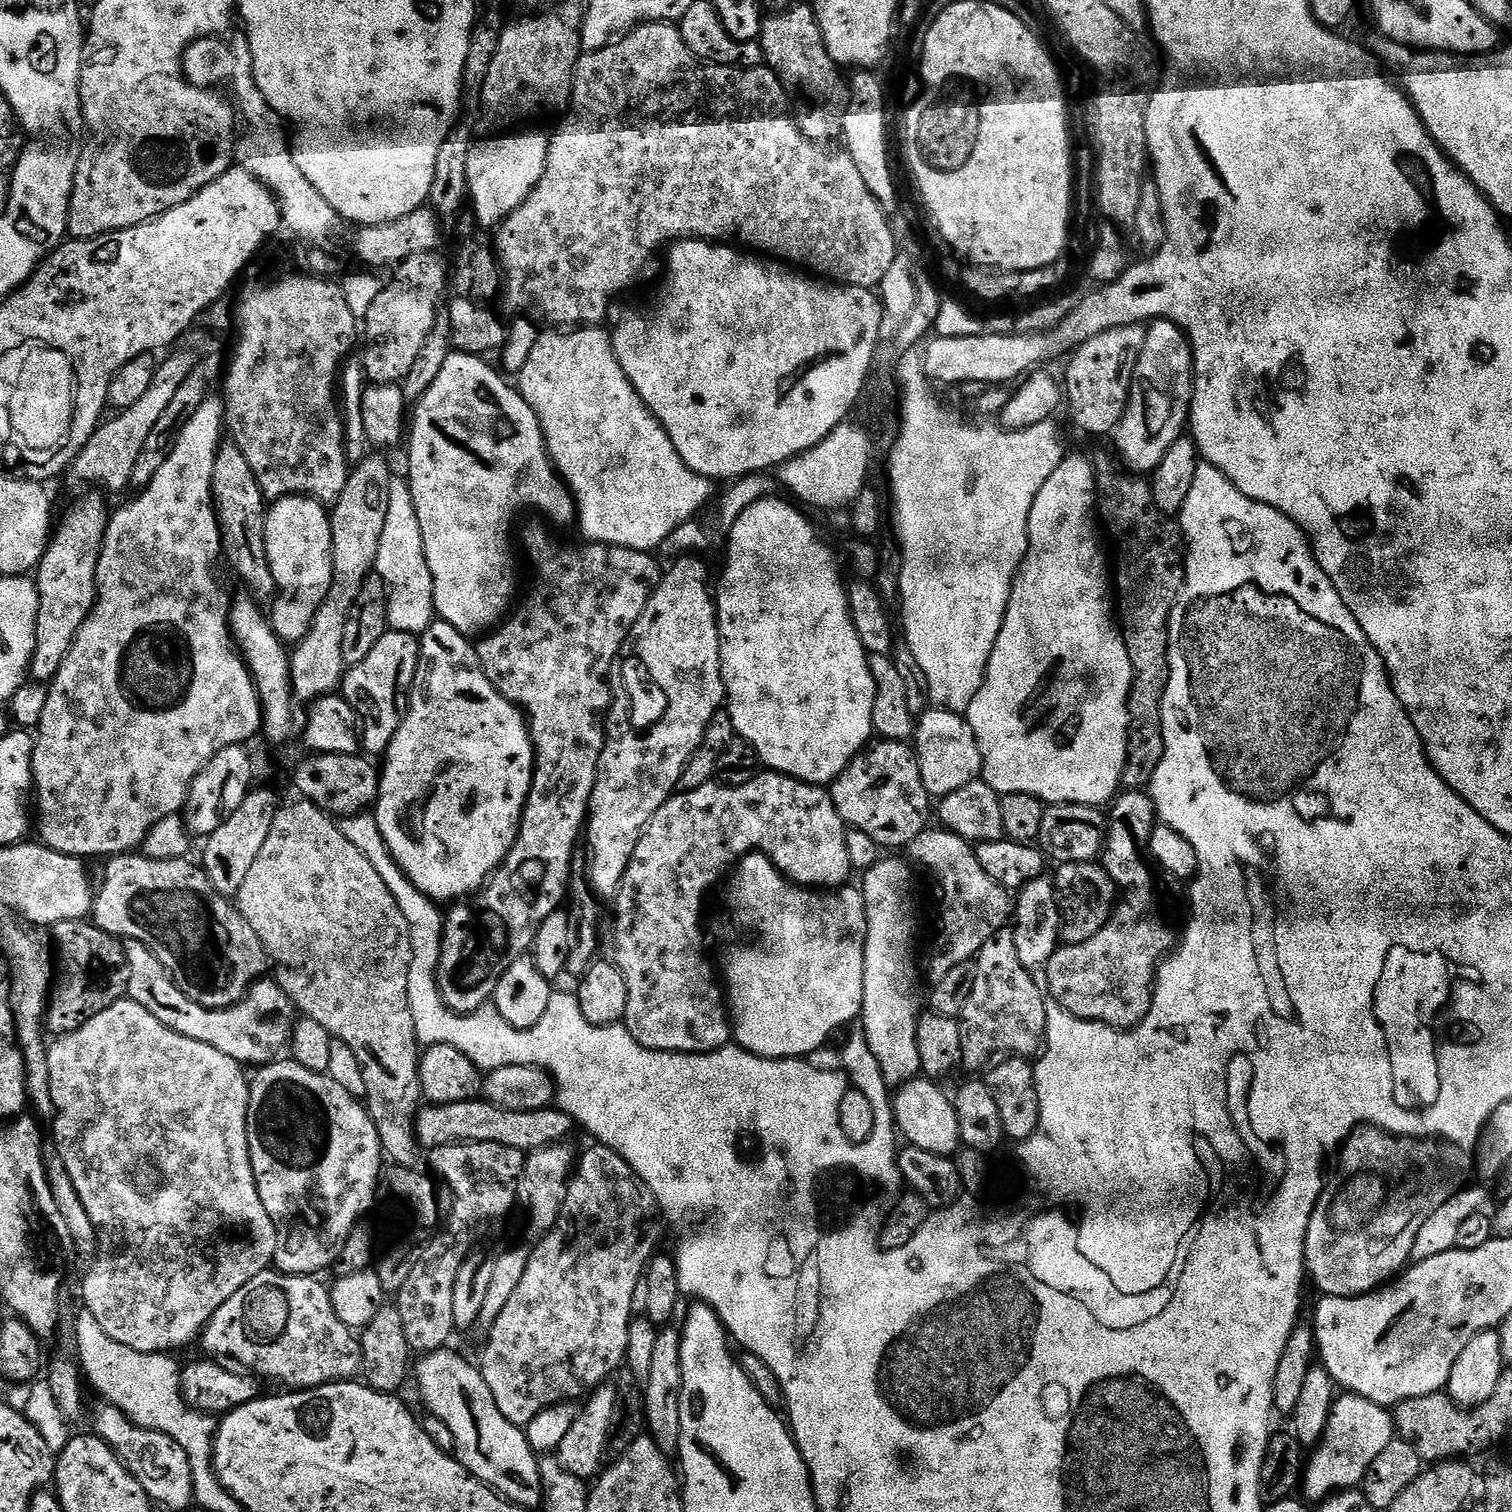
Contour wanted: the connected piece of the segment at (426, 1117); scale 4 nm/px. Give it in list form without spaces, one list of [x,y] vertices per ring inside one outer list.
[[[477,1098],[453,1104],[421,1107],[416,1118],[416,1139],[425,1149],[445,1148],[451,1144],[477,1144],[494,1142],[498,1146],[510,1146],[514,1150],[531,1154],[552,1144],[565,1143],[574,1129],[574,1121],[559,1106],[542,1110],[519,1112],[506,1110],[487,1098]]]

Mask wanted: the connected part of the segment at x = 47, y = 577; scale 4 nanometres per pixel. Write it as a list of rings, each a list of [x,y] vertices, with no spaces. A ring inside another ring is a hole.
[[[99,491],[89,492],[92,492],[89,496],[74,501],[72,509],[61,520],[59,517],[44,556],[34,572],[36,589],[40,591],[40,605],[30,676],[36,682],[51,682],[56,677],[62,662],[66,662],[66,654],[70,654],[70,646],[78,630],[82,630],[92,607],[96,605],[96,571],[108,529],[110,508],[104,505]]]

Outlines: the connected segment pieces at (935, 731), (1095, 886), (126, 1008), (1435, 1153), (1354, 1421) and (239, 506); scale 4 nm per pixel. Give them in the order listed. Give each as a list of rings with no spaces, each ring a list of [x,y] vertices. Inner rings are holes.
[[[929,710],[919,717],[914,733],[914,751],[929,796],[943,798],[962,790],[981,775],[984,763],[974,730],[959,712]]]
[[[1100,862],[1060,864],[1057,869],[1054,883],[1060,901],[1060,938],[1065,945],[1081,944],[1107,926],[1118,900],[1118,889]]]
[[[125,998],[116,1004],[111,1004],[109,1008],[102,1010],[102,1014],[98,1014],[93,1020],[86,1021],[77,1032],[72,1032],[69,1036],[61,1036],[55,1043],[48,1049],[48,1061],[50,1062],[50,1086],[52,1087],[54,1106],[56,1107],[54,1123],[56,1123],[56,1142],[60,1146],[58,1148],[58,1154],[64,1159],[65,1166],[69,1170],[69,1176],[73,1180],[74,1189],[80,1195],[86,1210],[89,1211],[90,1218],[99,1226],[99,1235],[103,1240],[102,1251],[96,1257],[91,1267],[87,1269],[89,1272],[88,1277],[84,1280],[83,1307],[90,1314],[94,1314],[98,1326],[102,1326],[102,1330],[106,1330],[106,1334],[110,1338],[114,1338],[114,1342],[118,1342],[122,1346],[130,1346],[130,1350],[138,1350],[139,1352],[175,1353],[175,1348],[186,1347],[192,1339],[193,1343],[203,1333],[204,1327],[214,1318],[216,1311],[230,1298],[234,1298],[234,1294],[238,1294],[238,1290],[242,1290],[242,1286],[246,1286],[246,1282],[250,1282],[250,1278],[269,1271],[270,1265],[275,1261],[278,1253],[278,1239],[276,1240],[278,1225],[270,1218],[266,1206],[262,1206],[262,1198],[260,1197],[260,1191],[256,1185],[254,1170],[250,1162],[248,1099],[250,1098],[252,1089],[250,1087],[249,1077],[244,1077],[245,1069],[234,1058],[222,1054],[222,1050],[214,1050],[214,1046],[206,1046],[206,1042],[194,1042],[194,1038],[186,1038],[182,1034],[178,1034],[160,1016],[150,1014],[150,1010],[146,1010],[141,1004],[137,1004],[131,998]]]
[[[1361,1126],[1344,1141],[1339,1149],[1338,1157],[1340,1161],[1336,1164],[1336,1173],[1327,1177],[1324,1192],[1320,1195],[1320,1200],[1312,1210],[1310,1226],[1308,1233],[1304,1235],[1304,1263],[1306,1265],[1307,1275],[1316,1283],[1317,1293],[1326,1296],[1364,1296],[1367,1292],[1375,1292],[1381,1286],[1389,1283],[1397,1274],[1405,1271],[1406,1265],[1412,1260],[1412,1251],[1414,1250],[1414,1238],[1418,1230],[1446,1202],[1450,1195],[1448,1188],[1448,1164],[1444,1160],[1436,1160],[1440,1156],[1441,1145],[1436,1142],[1425,1142],[1420,1138],[1409,1138],[1407,1136],[1395,1137],[1389,1133],[1383,1132],[1381,1128],[1371,1126]]]
[[[1352,1393],[1341,1395],[1332,1405],[1324,1439],[1309,1457],[1302,1478],[1302,1492],[1309,1500],[1322,1502],[1338,1491],[1349,1491],[1363,1483],[1366,1470],[1395,1439],[1395,1417],[1387,1407]]]
[[[231,442],[221,443],[214,464],[212,479],[212,498],[216,506],[216,517],[220,519],[220,538],[222,550],[232,562],[237,574],[244,579],[249,593],[257,601],[267,602],[276,599],[276,583],[270,570],[270,562],[266,558],[266,501],[258,486],[258,478],[254,478],[254,470],[250,470],[250,462],[246,462],[242,450]]]

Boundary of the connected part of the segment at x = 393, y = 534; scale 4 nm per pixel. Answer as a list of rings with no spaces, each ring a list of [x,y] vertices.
[[[393,478],[390,482],[390,510],[386,510],[386,530],[382,530],[382,542],[378,546],[378,558],[376,559],[374,572],[375,575],[382,578],[382,582],[388,591],[388,627],[391,631],[422,634],[431,626],[431,624],[433,624],[437,619],[436,603],[434,602],[434,582],[432,581],[432,575],[430,574],[430,566],[426,562],[426,550],[424,549],[424,543],[422,542],[422,530],[418,526],[418,514],[414,510],[414,498],[412,497],[412,491],[408,489],[407,479]]]

